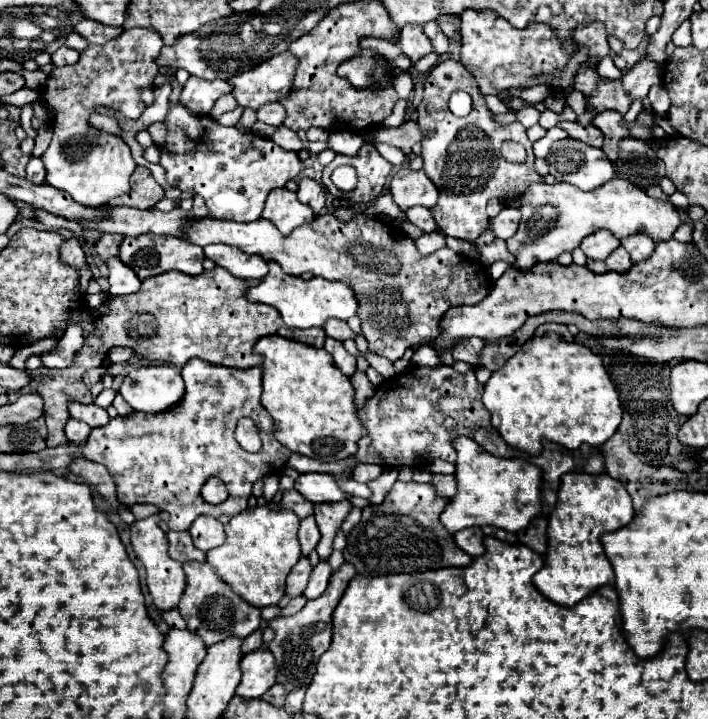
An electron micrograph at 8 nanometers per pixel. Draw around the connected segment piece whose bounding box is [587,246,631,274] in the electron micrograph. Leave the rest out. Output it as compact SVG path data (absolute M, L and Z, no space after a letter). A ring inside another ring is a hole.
M619 246L619 248L615 248L603 262L593 262L593 260L589 260L589 262L587 262L587 268L589 268L591 272L595 272L595 274L605 274L605 272L611 272L611 270L625 274L625 272L631 268L631 260L629 260L627 250L625 250L623 246Z

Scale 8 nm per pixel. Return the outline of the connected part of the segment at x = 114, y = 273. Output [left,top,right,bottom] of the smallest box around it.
[109,258,141,296]

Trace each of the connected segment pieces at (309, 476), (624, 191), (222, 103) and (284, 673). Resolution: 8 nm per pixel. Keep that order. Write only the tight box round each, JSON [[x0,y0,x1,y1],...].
[[295,472,349,504],[507,178,681,270],[211,94,237,118],[269,562,357,690]]

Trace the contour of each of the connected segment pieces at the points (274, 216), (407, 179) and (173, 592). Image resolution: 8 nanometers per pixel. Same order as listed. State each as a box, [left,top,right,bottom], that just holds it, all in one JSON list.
[[261,188,315,236],[389,166,439,210],[131,516,185,610]]

